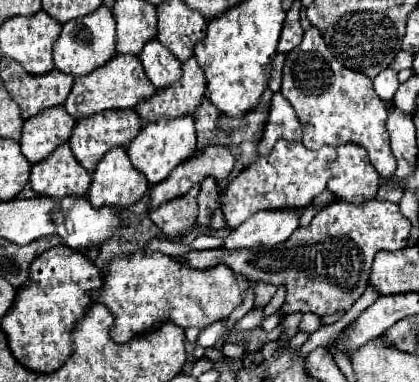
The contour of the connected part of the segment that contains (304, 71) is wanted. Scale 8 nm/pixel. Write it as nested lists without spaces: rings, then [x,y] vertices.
[[[310,25],[296,49],[286,53],[280,93],[292,103],[302,125],[302,143],[308,149],[320,149],[324,143],[338,147],[340,143],[358,143],[368,151],[368,157],[380,177],[388,179],[396,171],[390,139],[386,131],[386,103],[374,93],[372,81],[356,71],[340,65],[326,49],[320,31]]]

